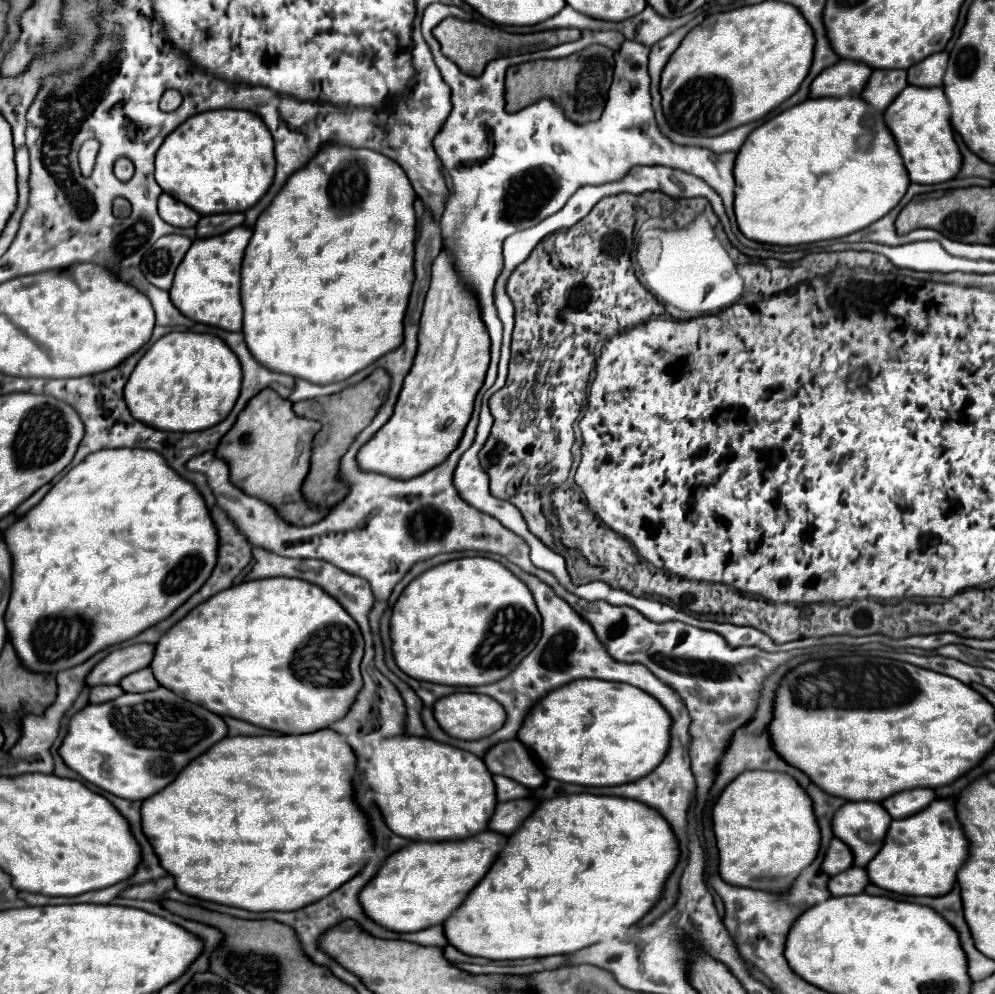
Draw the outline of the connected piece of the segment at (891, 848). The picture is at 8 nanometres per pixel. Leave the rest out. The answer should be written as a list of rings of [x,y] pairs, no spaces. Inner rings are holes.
[[[934,800],[922,812],[904,820],[892,820],[882,850],[868,862],[870,880],[890,892],[904,896],[944,896],[952,890],[956,874],[968,854],[962,826],[956,818],[954,800]]]

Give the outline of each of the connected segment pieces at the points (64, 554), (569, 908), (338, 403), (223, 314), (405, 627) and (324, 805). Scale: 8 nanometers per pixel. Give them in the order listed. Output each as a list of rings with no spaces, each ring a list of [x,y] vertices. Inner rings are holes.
[[[116,448],[116,450],[100,450],[94,454],[88,454],[78,466],[74,466],[58,484],[52,486],[52,490],[42,498],[40,504],[36,504],[26,516],[16,520],[6,532],[4,540],[10,546],[12,552],[12,596],[6,610],[6,628],[8,636],[18,652],[18,658],[22,664],[34,672],[62,672],[76,664],[82,664],[82,660],[88,660],[92,654],[112,646],[126,642],[146,628],[158,624],[160,620],[168,618],[178,606],[182,606],[194,592],[206,584],[208,574],[212,574],[212,568],[216,566],[216,548],[218,548],[218,536],[216,536],[216,524],[212,524],[212,516],[206,508],[206,502],[202,494],[196,490],[196,486],[182,476],[178,476],[166,460],[148,450],[140,448]]]
[[[594,794],[538,798],[538,804],[532,816],[528,816],[528,820],[516,832],[508,836],[506,846],[498,852],[496,862],[486,872],[484,880],[476,884],[472,896],[468,896],[468,900],[464,900],[464,904],[460,904],[456,912],[452,912],[452,920],[448,920],[448,924],[442,924],[442,928],[448,942],[468,956],[480,956],[488,960],[518,960],[518,958],[542,958],[542,956],[552,956],[552,954],[572,954],[592,944],[598,944],[602,940],[608,940],[612,936],[618,936],[622,930],[636,924],[660,898],[662,884],[668,872],[672,872],[676,862],[678,862],[678,842],[672,830],[668,828],[668,822],[660,818],[656,810],[636,800],[626,800],[626,798],[616,798],[616,796],[594,796]]]
[[[376,368],[368,378],[364,378],[362,382],[358,382],[354,386],[344,388],[338,394],[330,394],[330,396],[312,400],[312,402],[310,400],[302,400],[302,402],[296,402],[292,406],[292,410],[298,416],[314,418],[314,420],[324,424],[322,436],[314,438],[312,468],[310,468],[310,474],[308,474],[304,486],[302,486],[304,496],[308,500],[312,500],[314,504],[332,506],[334,502],[340,502],[348,494],[348,484],[340,480],[340,460],[346,454],[346,450],[350,448],[350,444],[354,442],[354,438],[372,422],[372,418],[376,416],[378,408],[384,404],[386,394],[388,394],[388,384],[390,384],[388,372],[384,372],[384,368]]]
[[[232,228],[224,236],[196,238],[184,264],[176,270],[176,280],[170,288],[170,300],[174,306],[194,322],[210,324],[222,330],[242,330],[242,302],[240,302],[240,268],[242,256],[252,236],[250,228]]]
[[[474,556],[438,564],[414,578],[396,600],[390,616],[390,640],[396,666],[416,678],[448,686],[482,686],[506,678],[538,644],[542,618],[528,586],[500,562]]]
[[[318,730],[312,734],[300,734],[300,736],[226,736],[218,744],[214,744],[208,752],[200,754],[164,792],[156,792],[156,796],[150,796],[142,802],[140,814],[142,814],[142,832],[148,836],[162,868],[174,876],[176,888],[192,898],[224,904],[224,906],[236,906],[250,912],[270,912],[270,910],[296,910],[304,908],[322,896],[334,892],[344,882],[348,882],[352,876],[356,876],[364,864],[368,862],[368,856],[372,852],[372,836],[370,826],[366,822],[366,816],[356,808],[352,800],[352,772],[354,772],[356,756],[352,748],[348,748],[344,736],[336,734],[334,730]]]

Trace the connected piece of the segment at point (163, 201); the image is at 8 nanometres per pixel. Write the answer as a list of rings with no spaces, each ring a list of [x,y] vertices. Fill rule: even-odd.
[[[162,194],[160,200],[158,200],[158,212],[160,216],[172,224],[172,226],[178,226],[178,228],[188,228],[188,226],[196,226],[198,220],[200,220],[200,214],[194,212],[192,208],[188,208],[186,204],[174,200],[172,196],[166,196]]]

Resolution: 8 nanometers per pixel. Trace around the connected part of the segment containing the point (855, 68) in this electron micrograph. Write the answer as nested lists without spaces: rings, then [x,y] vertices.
[[[840,60],[840,64],[834,64],[816,76],[816,80],[810,84],[810,98],[860,96],[870,74],[872,70],[860,62]]]

